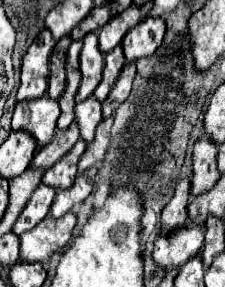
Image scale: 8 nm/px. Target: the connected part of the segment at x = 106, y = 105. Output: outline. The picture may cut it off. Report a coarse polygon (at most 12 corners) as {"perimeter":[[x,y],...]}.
{"perimeter":[[130,63],[120,73],[110,95],[102,103],[104,119],[128,99],[136,77]]}

